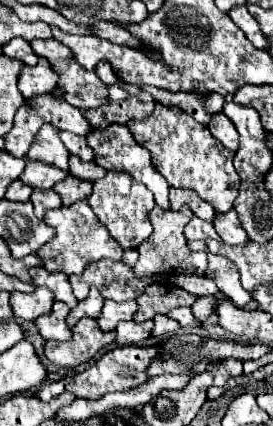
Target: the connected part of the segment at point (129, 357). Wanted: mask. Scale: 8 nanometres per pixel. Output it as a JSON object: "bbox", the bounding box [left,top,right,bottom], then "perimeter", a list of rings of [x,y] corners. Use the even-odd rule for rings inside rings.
{"bbox":[36,347,164,402],"perimeter":[[[118,347],[116,349],[116,355],[114,355],[114,349],[104,353],[100,361],[96,361],[94,365],[90,365],[86,371],[82,371],[82,379],[80,381],[70,381],[70,379],[62,379],[58,383],[50,383],[48,387],[42,387],[36,391],[36,395],[44,402],[50,402],[52,397],[56,397],[62,389],[66,391],[72,391],[76,393],[78,397],[84,397],[84,399],[98,399],[102,397],[104,393],[108,391],[124,391],[124,389],[134,389],[144,381],[144,373],[148,369],[148,365],[152,361],[160,361],[164,357],[162,349],[160,347]]]}

